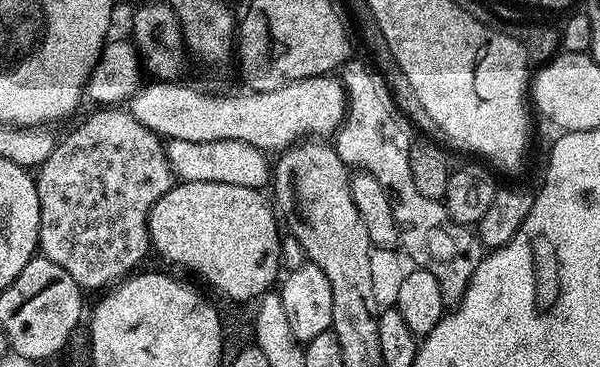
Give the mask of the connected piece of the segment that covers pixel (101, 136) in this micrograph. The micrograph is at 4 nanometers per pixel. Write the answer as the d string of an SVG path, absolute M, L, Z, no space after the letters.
M99 108L95 111L96 114L89 115L80 126L73 127L64 138L56 141L53 152L38 167L35 178L41 212L38 249L42 257L53 260L53 264L61 264L84 292L106 291L136 269L134 266L152 249L147 227L149 212L165 192L177 185L163 138L133 120L130 109Z

